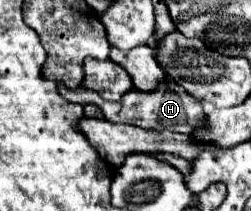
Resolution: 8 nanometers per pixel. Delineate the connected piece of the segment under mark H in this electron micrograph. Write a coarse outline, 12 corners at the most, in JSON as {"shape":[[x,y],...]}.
{"shape":[[181,86],[133,90],[119,102],[87,88],[61,88],[69,102],[93,102],[113,124],[189,134],[199,100]]}

